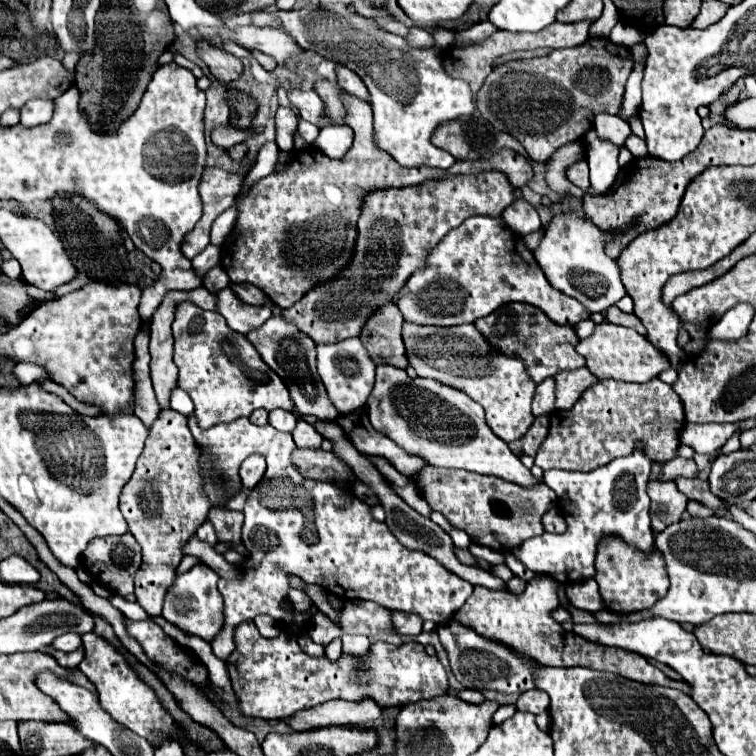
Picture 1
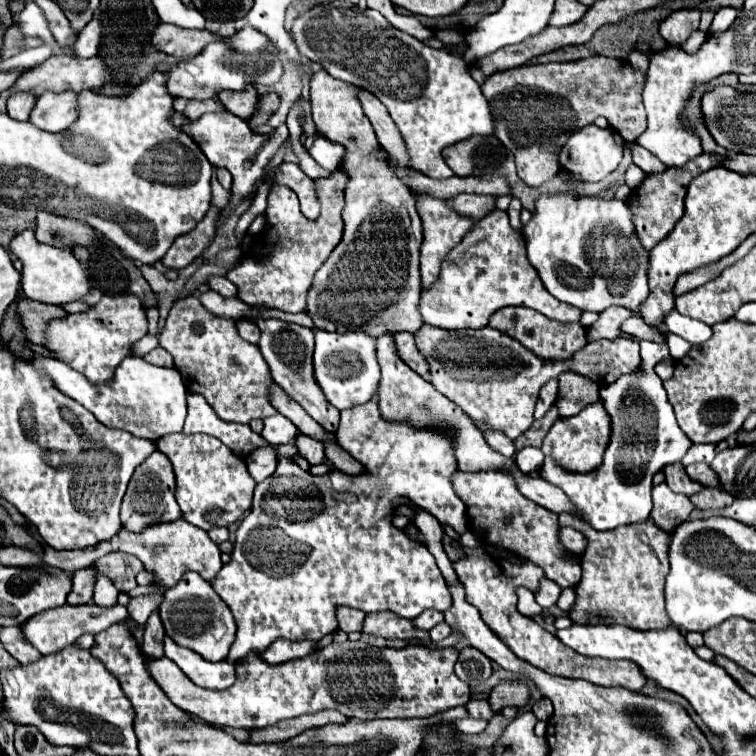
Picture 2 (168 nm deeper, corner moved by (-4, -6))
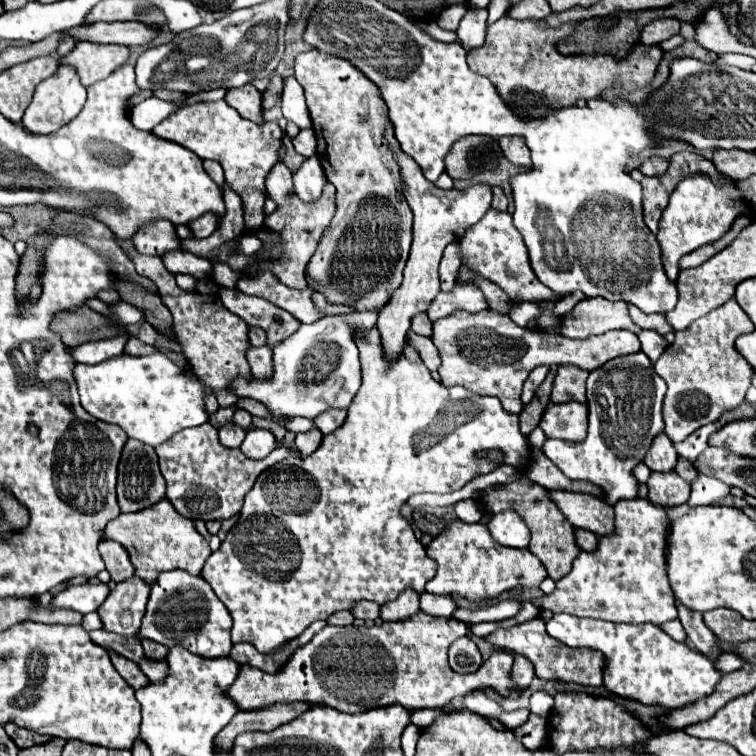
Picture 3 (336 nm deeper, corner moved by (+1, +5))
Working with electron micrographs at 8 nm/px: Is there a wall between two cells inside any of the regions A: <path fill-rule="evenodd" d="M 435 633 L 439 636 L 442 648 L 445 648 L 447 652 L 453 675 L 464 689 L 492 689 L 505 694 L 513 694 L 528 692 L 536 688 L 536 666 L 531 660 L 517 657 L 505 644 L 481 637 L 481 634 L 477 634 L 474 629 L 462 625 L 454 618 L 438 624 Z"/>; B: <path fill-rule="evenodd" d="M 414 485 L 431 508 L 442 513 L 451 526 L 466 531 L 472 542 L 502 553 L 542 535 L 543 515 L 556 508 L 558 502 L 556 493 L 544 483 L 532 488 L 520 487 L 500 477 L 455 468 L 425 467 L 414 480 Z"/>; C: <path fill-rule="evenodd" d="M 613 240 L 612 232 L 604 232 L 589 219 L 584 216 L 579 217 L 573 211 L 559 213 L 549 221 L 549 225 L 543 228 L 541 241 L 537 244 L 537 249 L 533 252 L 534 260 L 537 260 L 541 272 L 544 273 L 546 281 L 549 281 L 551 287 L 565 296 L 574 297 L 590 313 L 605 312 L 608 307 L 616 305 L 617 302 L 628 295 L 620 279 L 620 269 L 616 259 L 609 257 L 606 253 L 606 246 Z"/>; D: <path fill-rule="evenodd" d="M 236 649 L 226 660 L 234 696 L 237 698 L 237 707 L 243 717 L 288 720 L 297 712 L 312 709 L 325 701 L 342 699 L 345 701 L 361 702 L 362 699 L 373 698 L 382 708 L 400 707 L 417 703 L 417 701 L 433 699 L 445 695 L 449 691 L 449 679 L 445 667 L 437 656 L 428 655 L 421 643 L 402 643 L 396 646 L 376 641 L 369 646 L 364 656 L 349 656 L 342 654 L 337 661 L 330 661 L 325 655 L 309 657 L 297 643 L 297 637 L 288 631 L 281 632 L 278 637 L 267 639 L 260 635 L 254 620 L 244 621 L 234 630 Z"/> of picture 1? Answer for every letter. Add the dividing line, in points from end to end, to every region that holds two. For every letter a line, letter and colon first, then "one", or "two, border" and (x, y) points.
A: one
B: one
C: one
D: one

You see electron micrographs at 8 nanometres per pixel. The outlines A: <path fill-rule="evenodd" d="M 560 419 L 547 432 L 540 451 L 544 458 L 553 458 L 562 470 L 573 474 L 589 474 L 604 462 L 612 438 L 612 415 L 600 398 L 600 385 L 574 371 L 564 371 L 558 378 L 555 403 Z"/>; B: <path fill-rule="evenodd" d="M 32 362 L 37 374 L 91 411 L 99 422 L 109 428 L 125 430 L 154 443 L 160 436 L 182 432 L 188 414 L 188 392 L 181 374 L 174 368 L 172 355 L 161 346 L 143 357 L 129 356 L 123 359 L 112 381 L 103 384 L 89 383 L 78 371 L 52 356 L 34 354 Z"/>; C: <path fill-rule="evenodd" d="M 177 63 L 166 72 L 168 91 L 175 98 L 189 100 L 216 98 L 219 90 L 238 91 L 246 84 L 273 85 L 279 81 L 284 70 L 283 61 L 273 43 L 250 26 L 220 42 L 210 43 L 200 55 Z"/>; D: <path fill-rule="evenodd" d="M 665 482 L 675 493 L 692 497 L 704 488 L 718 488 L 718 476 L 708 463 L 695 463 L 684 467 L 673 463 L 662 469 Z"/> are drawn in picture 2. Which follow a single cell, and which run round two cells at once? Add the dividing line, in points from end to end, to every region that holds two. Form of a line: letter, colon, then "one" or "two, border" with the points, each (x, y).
A: two, border (599, 397), (574, 415), (560, 418)
B: two, border (142, 358), (158, 366), (173, 368)
C: one
D: two, border (685, 467), (685, 473), (703, 488)

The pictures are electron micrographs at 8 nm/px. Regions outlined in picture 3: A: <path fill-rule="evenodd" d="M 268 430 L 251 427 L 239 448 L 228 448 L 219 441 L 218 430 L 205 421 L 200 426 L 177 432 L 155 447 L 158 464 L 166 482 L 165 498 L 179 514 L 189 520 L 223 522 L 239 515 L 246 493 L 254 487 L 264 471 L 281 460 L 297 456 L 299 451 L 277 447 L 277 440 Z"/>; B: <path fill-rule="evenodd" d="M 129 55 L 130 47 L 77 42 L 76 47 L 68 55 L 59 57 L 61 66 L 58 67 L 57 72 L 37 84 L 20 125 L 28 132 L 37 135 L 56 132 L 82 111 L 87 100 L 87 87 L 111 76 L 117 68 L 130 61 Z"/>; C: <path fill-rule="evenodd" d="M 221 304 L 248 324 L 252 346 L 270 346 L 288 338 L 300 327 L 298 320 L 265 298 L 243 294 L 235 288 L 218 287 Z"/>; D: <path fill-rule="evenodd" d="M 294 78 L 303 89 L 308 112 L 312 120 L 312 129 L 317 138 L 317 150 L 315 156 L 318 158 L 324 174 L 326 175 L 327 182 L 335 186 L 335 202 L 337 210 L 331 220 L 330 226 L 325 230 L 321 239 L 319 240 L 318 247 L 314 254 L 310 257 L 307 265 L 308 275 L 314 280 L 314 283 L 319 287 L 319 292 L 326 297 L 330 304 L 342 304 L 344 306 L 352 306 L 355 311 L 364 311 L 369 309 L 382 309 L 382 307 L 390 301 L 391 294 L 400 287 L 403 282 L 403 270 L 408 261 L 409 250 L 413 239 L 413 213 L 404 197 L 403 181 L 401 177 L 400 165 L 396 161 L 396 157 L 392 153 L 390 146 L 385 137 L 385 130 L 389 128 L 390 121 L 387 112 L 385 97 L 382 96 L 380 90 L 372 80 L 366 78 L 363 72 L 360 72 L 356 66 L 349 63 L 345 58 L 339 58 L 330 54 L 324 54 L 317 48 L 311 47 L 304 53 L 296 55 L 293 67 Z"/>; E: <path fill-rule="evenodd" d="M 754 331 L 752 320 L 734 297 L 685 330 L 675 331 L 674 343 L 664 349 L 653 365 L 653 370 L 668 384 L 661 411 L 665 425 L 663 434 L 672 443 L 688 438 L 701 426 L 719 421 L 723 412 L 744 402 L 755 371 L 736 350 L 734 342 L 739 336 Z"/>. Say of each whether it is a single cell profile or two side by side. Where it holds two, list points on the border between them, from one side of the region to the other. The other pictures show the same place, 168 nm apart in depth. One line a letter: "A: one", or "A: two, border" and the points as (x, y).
A: two, border (239, 448), (249, 457), (256, 459), (263, 458), (276, 448)
B: two, border (61, 64), (68, 63), (76, 71), (81, 83), (86, 87)
C: two, border (249, 327), (259, 326), (266, 334), (267, 344)
D: one
E: one

